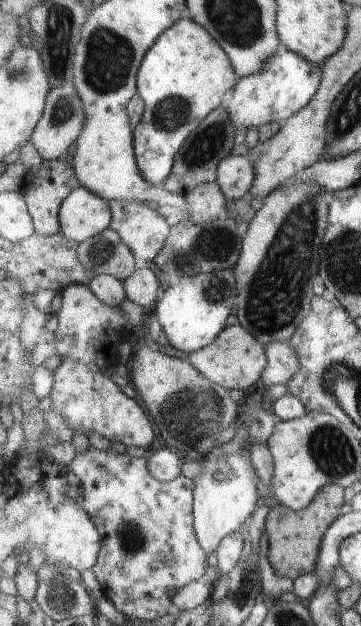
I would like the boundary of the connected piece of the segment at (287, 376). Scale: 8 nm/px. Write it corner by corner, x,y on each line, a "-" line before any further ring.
272,342
267,347
269,366
264,372
263,382
267,386
290,384
300,373
300,354
290,342

